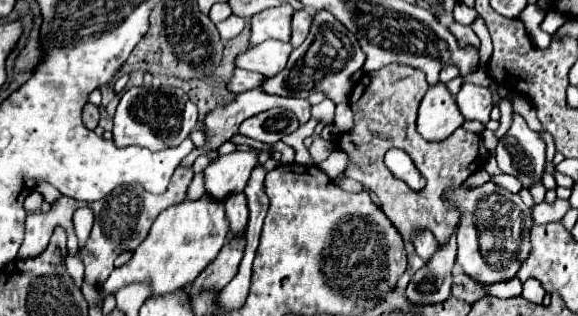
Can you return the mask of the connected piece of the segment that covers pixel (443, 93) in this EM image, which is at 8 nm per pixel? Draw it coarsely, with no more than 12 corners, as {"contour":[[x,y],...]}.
{"contour":[[443,83],[421,100],[417,131],[443,141],[465,119]]}

